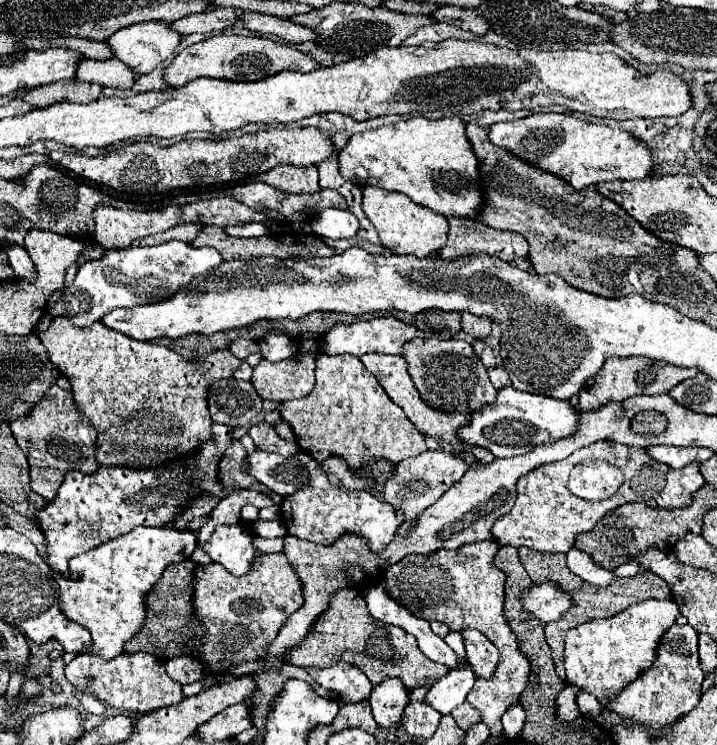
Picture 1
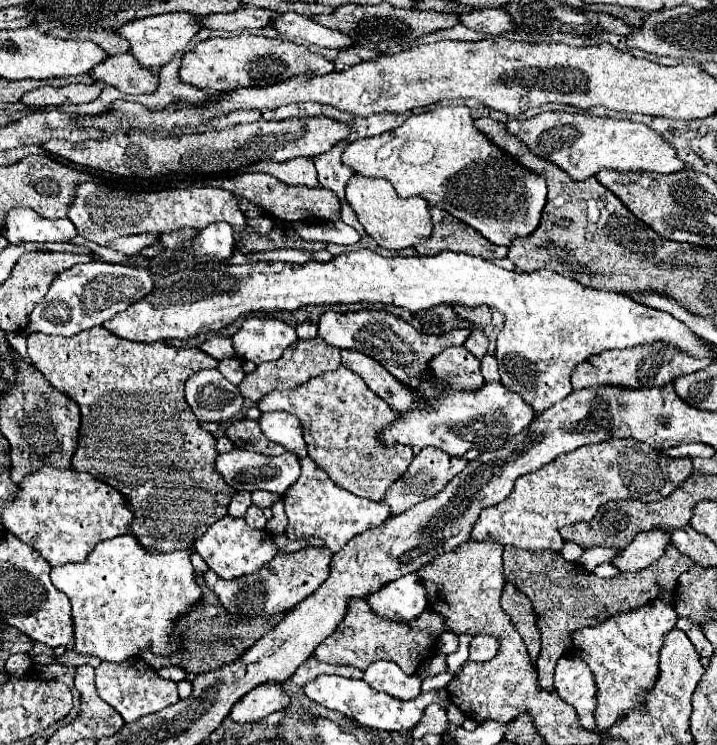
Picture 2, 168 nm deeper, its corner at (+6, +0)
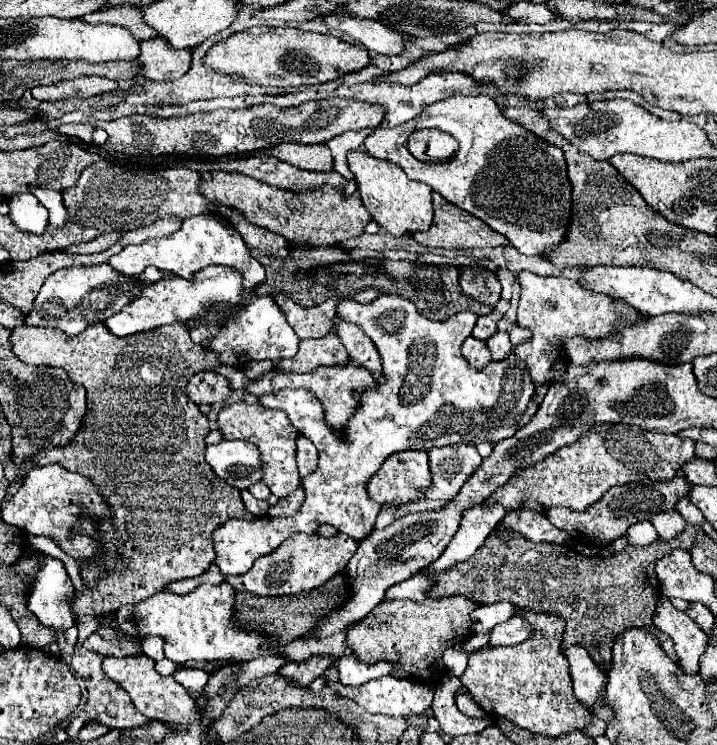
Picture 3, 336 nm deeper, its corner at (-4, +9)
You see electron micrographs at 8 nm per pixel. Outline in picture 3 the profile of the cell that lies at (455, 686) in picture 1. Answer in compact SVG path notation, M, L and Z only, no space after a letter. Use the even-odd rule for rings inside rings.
M331 666L325 672L325 676L327 676L327 684L333 686L339 696L345 696L345 698L357 702L359 706L363 706L371 714L409 718L409 716L423 714L431 706L431 700L433 700L433 688L423 684L423 682L417 682L417 680L397 680L393 676L383 676L383 678L371 680L371 682L367 682L363 686L343 686L339 682L339 678L337 678L337 668L335 666Z

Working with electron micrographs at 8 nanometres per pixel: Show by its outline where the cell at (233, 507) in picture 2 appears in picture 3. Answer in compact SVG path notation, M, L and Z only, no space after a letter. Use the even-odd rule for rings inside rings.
M241 490L241 496L243 496L243 504L247 508L247 512L251 512L253 516L267 516L267 510L269 510L269 502L267 500L257 500L249 490Z

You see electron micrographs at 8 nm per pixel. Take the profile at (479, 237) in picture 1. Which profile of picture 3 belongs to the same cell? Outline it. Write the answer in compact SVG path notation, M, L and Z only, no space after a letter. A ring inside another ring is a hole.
M433 192L433 224L427 232L413 232L411 236L423 244L423 246L437 246L445 250L455 250L455 248L495 248L495 246L505 246L507 238L491 230L485 222L479 218L467 214L465 210L457 208L449 200L441 198L437 192Z

